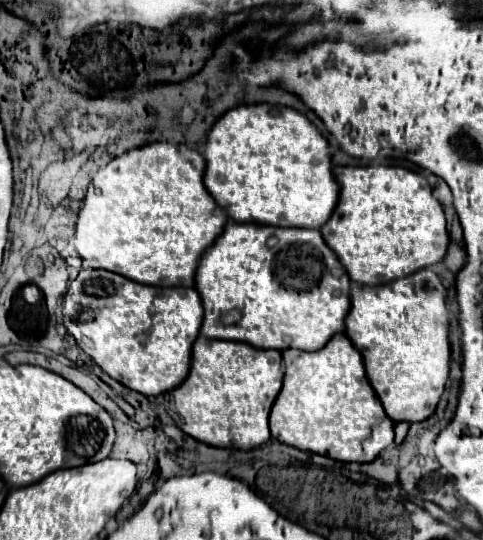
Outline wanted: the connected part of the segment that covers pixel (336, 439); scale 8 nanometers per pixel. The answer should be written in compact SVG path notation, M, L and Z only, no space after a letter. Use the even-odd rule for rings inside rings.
M344 333L334 335L320 351L314 353L306 353L300 349L286 349L286 353L282 353L282 359L286 361L284 385L270 411L270 433L274 439L302 451L328 455L336 461L348 461L348 463L372 461L382 449L394 443L394 421L388 419L376 391L366 379L362 355Z

